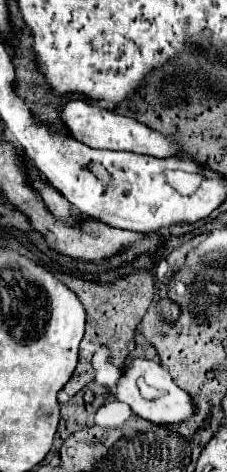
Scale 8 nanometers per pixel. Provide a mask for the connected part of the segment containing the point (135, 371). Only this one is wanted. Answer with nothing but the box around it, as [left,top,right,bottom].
[114,358,194,424]

